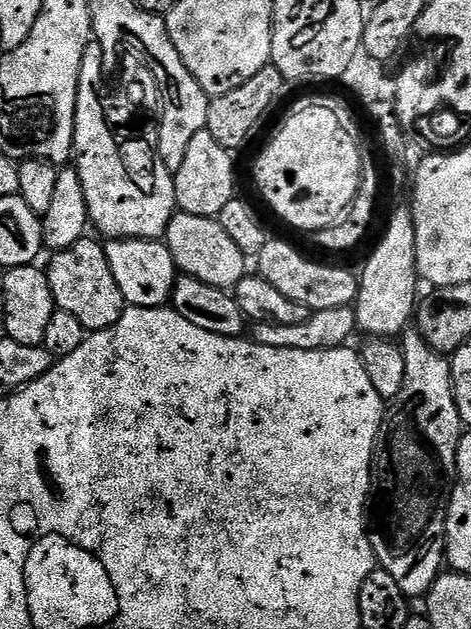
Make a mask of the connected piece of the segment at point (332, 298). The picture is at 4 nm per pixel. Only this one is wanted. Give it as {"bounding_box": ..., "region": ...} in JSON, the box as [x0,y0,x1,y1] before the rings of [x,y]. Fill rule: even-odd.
{"bounding_box":[257,237,359,311],"region":[[[272,237],[257,255],[259,262],[258,277],[264,278],[281,296],[301,304],[309,311],[347,308],[354,303],[359,294],[359,279],[353,273],[342,270],[339,266],[326,266],[323,262],[314,262],[306,258],[295,246],[290,246],[281,239]]]}

